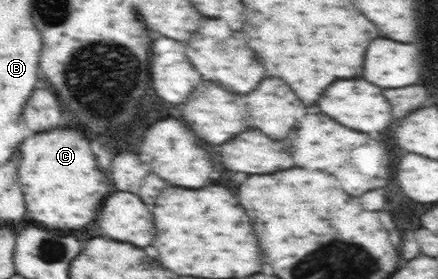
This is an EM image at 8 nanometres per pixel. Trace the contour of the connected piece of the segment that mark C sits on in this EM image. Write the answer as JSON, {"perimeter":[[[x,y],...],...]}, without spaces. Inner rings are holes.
{"perimeter":[[[54,127],[38,133],[26,134],[26,141],[19,145],[18,180],[20,180],[27,211],[32,221],[64,231],[78,231],[92,223],[102,207],[104,197],[110,193],[110,179],[96,165],[90,151],[90,141],[78,137],[76,129]]]}

